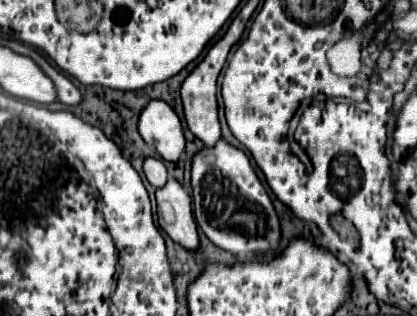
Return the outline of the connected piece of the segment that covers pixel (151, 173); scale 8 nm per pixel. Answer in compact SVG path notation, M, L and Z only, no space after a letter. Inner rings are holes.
M148 157L144 161L144 173L146 173L146 179L150 181L150 185L154 189L160 189L160 187L164 187L168 183L168 171L166 171L166 167L164 167L164 163L160 159Z

